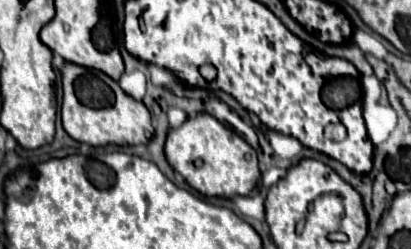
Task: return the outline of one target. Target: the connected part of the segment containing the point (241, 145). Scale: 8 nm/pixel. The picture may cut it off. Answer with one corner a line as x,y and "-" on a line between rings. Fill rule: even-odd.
196,113
196,117
188,117
180,127
170,129
164,145
164,153
168,163
202,195
206,197
232,197
232,195
256,195
258,185
260,185
260,169
258,169
258,159
256,151
228,125
220,123
216,117
210,113
-
196,159
202,161
200,167
196,167

